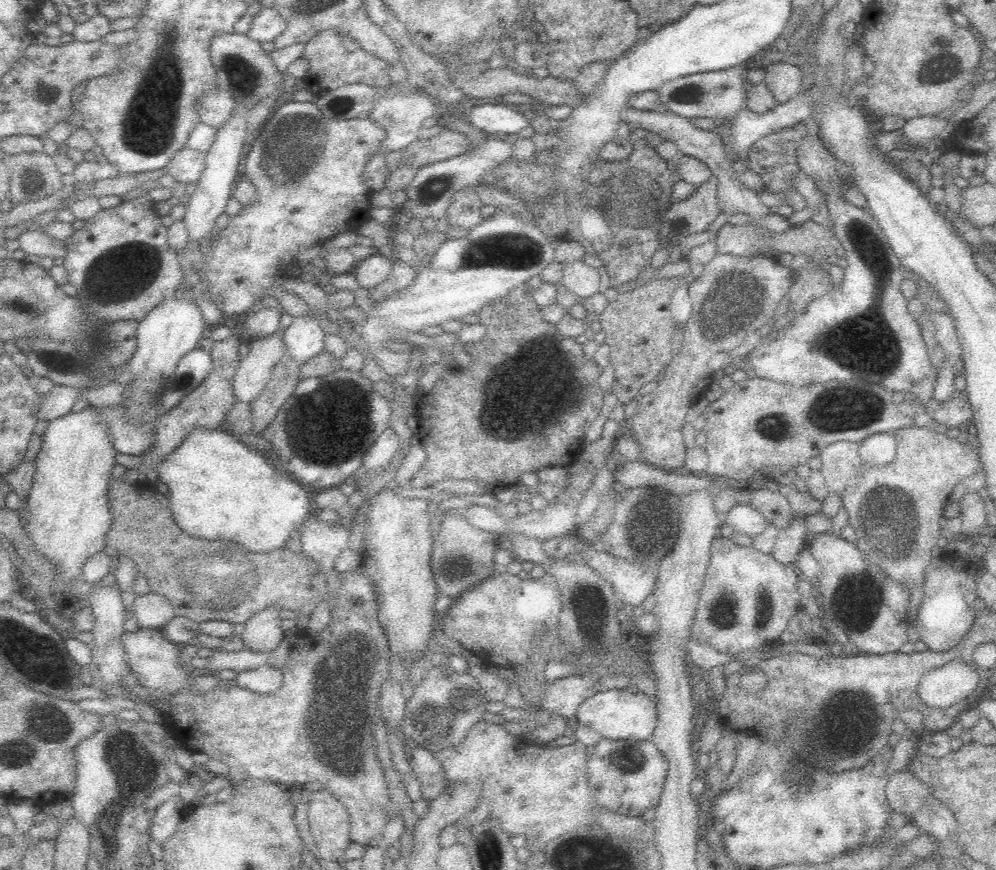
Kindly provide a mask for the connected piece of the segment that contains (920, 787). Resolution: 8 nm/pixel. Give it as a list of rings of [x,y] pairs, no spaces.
[[[907,769],[887,778],[886,799],[893,812],[911,817],[922,803],[933,796],[928,785],[923,784]]]

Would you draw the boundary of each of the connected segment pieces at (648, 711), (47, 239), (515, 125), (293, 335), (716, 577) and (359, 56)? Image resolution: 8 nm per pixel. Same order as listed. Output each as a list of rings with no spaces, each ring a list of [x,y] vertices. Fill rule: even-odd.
[[[616,688],[616,690],[598,692],[583,700],[576,716],[580,724],[594,728],[604,738],[610,738],[610,740],[634,738],[634,742],[642,742],[650,739],[654,732],[658,718],[656,704],[656,696],[646,696],[638,688]]]
[[[30,229],[24,231],[17,237],[19,248],[25,255],[35,254],[36,256],[48,257],[57,262],[66,256],[65,243],[54,240],[48,233],[41,229]]]
[[[506,103],[468,106],[471,124],[484,132],[502,132],[507,137],[529,126],[528,115],[512,110]]]
[[[311,311],[294,318],[292,324],[284,328],[283,342],[286,352],[302,364],[325,351],[326,333],[320,327],[320,315]]]
[[[723,535],[716,536],[712,542],[710,566],[692,622],[692,638],[710,644],[718,652],[741,652],[746,657],[766,653],[772,642],[778,643],[788,620],[800,608],[800,592],[796,588],[794,564],[784,566],[776,562],[772,554],[760,554],[754,548],[744,548],[744,544],[748,542]],[[732,540],[736,540],[736,544]]]
[[[334,29],[319,32],[305,43],[302,56],[309,62],[308,74],[302,79],[306,90],[314,96],[336,90],[346,84],[369,84],[370,86],[390,87],[392,82],[388,72],[394,65],[362,49],[358,41],[346,33]]]

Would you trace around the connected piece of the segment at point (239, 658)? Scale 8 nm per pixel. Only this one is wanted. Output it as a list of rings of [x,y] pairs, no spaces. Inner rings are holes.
[[[246,648],[239,652],[216,651],[213,656],[207,658],[208,670],[220,672],[220,670],[235,670],[237,673],[260,668],[260,665],[271,665],[270,652],[254,652]]]

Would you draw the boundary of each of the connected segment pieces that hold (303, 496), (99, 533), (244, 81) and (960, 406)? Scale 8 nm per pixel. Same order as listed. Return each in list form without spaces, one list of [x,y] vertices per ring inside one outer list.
[[[194,430],[157,466],[159,480],[167,486],[172,520],[187,535],[208,540],[232,540],[252,552],[274,552],[284,547],[294,530],[308,520],[312,491],[266,460],[256,443],[220,430]]]
[[[86,407],[82,412],[70,412],[42,425],[41,450],[35,459],[35,474],[26,498],[27,518],[24,527],[30,535],[30,544],[42,558],[48,559],[53,568],[52,575],[34,575],[34,585],[38,591],[50,591],[63,587],[66,583],[79,582],[85,560],[106,548],[106,534],[112,524],[112,511],[108,503],[110,470],[114,468],[116,449],[108,433],[105,417],[100,409]]]
[[[228,32],[222,36],[216,36],[209,48],[210,58],[216,67],[216,78],[219,88],[228,90],[239,104],[256,107],[260,100],[274,96],[277,91],[282,91],[284,73],[278,71],[272,61],[271,55],[260,47],[260,42],[248,38],[245,34]]]
[[[965,391],[956,392],[952,397],[939,404],[933,412],[932,423],[946,428],[965,428],[971,422],[972,408]]]

